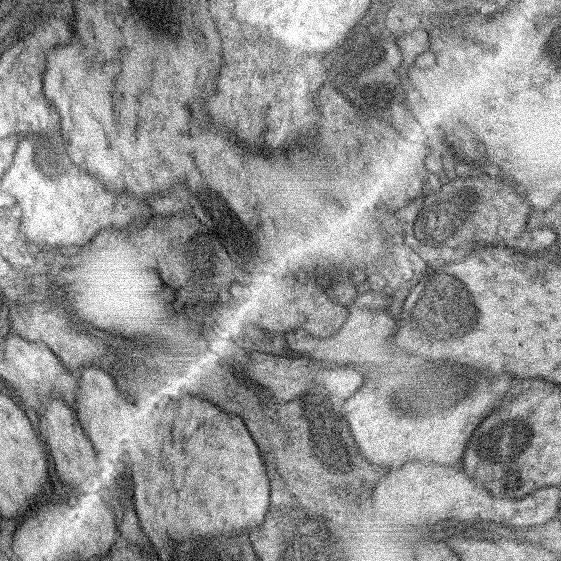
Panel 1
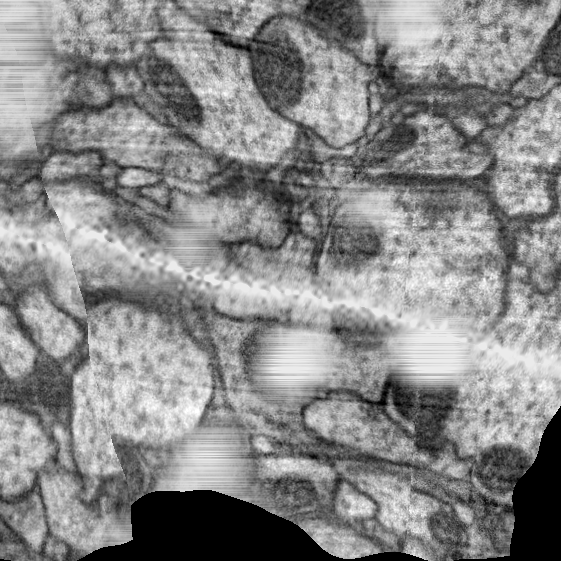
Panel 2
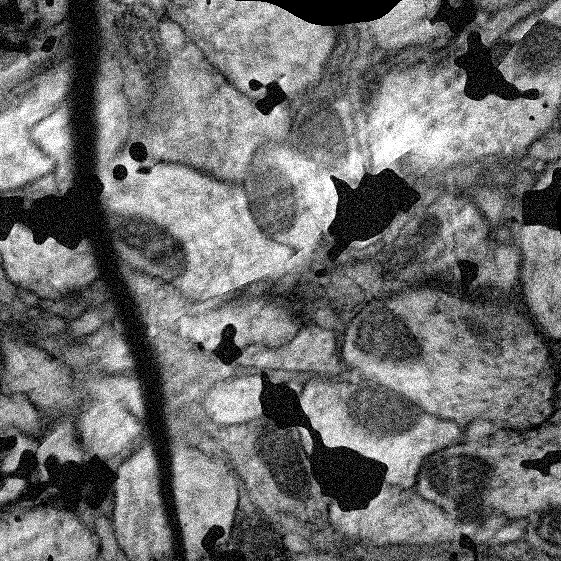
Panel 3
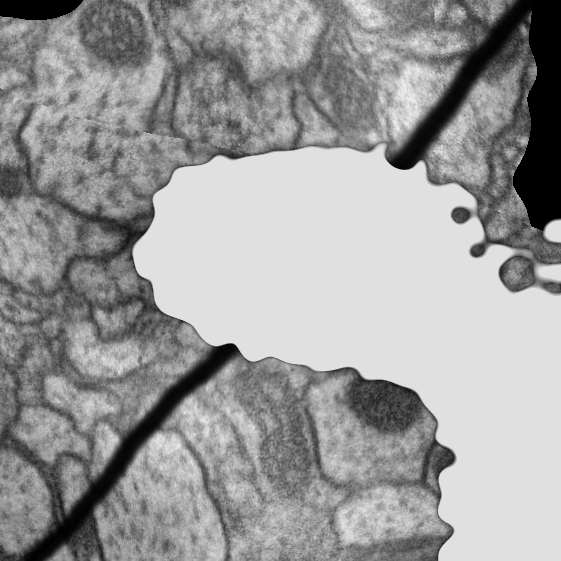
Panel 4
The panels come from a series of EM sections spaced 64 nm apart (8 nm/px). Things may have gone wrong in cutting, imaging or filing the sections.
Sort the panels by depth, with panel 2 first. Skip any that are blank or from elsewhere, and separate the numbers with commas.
2, 3, 1, 4

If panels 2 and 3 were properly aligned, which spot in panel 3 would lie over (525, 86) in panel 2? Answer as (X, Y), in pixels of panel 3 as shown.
(541, 148)

